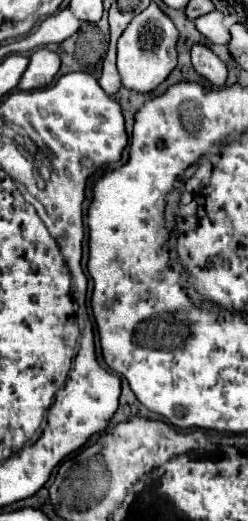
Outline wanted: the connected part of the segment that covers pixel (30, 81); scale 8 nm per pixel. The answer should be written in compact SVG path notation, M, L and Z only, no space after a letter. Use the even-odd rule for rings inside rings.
M41 48L41 50L33 52L29 68L19 82L19 88L37 90L37 88L49 86L53 82L55 74L59 72L59 66L61 66L61 58L57 52L53 52L49 48Z

